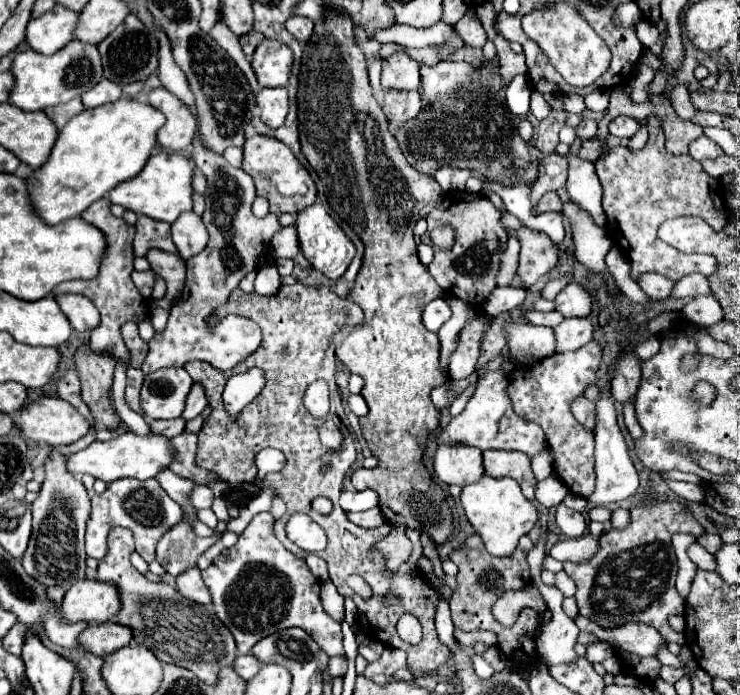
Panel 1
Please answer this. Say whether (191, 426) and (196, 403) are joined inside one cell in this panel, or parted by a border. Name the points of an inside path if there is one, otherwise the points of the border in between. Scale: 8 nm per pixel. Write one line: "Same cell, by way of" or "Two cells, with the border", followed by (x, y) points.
Two cells, with the border (186, 421), (190, 421), (194, 418), (197, 418), (207, 408), (208, 405)

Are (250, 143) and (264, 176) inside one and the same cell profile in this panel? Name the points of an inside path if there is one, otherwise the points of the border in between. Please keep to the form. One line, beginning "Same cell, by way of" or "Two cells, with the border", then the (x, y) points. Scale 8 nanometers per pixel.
Same cell, by way of (260, 166)

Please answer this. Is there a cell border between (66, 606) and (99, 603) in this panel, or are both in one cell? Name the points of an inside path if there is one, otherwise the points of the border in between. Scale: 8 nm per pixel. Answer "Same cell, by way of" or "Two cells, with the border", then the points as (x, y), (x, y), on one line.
Same cell, by way of (83, 604)

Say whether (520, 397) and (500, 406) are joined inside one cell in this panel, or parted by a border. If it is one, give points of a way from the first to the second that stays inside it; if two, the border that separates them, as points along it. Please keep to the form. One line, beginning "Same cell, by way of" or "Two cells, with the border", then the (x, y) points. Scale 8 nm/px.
Two cells, with the border (509, 373), (507, 394), (513, 410), (521, 418), (537, 423), (543, 428), (547, 449)

